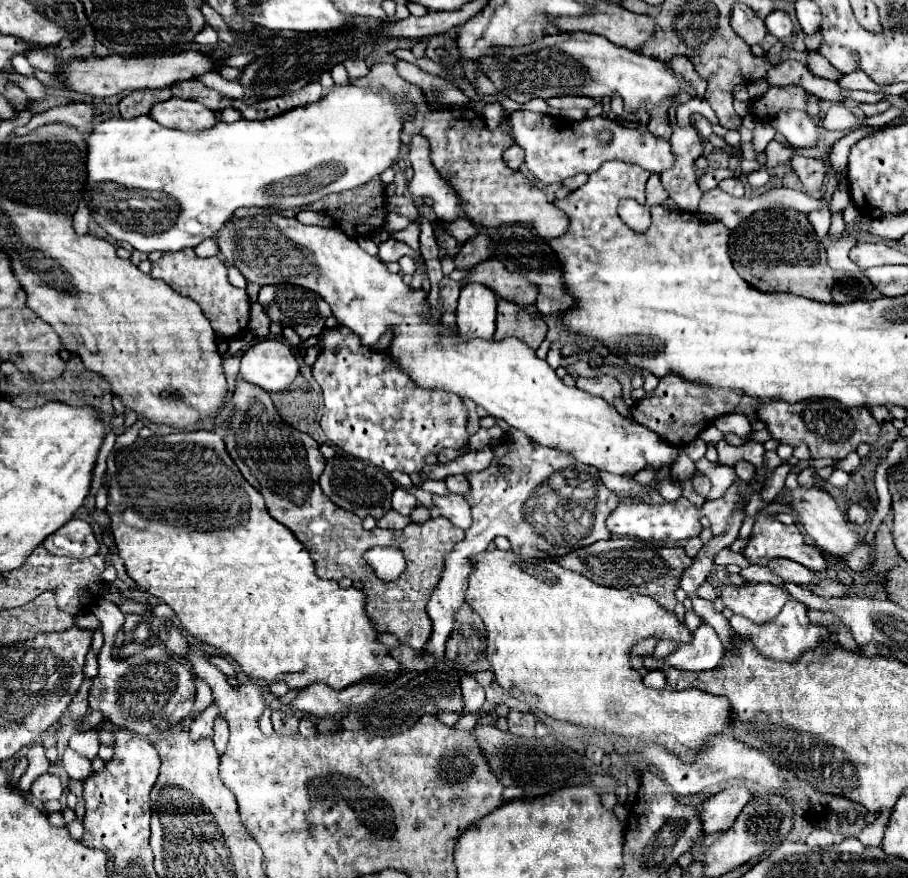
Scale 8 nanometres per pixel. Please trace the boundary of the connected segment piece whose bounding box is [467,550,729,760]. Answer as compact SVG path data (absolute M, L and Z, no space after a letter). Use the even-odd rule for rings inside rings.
M485 550L473 558L467 604L485 624L487 660L493 668L497 684L517 700L525 700L531 708L537 708L551 718L577 726L599 728L611 734L623 734L639 742L655 742L677 752L679 756L685 756L687 760L693 760L695 752L707 742L707 738L727 728L729 704L725 704L725 700L701 690L647 688L643 686L641 676L631 668L629 650L641 638L669 638L679 644L691 640L691 632L685 624L681 624L655 600L649 600L649 596L599 586L583 574L567 570L557 562L541 558L523 560L511 550Z

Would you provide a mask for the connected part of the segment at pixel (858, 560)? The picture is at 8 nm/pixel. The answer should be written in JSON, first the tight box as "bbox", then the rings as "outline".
{"bbox":[791,488,873,572],"outline":[[[797,488],[797,490],[791,490],[793,494],[793,502],[791,506],[799,512],[801,520],[803,520],[803,526],[805,526],[805,532],[813,538],[815,546],[833,554],[833,556],[839,556],[845,560],[845,564],[853,570],[853,572],[863,572],[865,568],[871,566],[871,560],[873,560],[873,546],[869,542],[865,542],[855,530],[853,530],[853,524],[849,520],[845,520],[843,512],[839,510],[839,504],[837,500],[819,490],[819,488]]]}

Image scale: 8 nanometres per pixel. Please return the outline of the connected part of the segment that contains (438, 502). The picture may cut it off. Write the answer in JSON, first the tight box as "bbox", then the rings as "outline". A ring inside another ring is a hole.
{"bbox":[433,494,471,530],"outline":[[[449,494],[449,496],[433,496],[433,504],[441,516],[453,522],[457,528],[467,530],[471,526],[471,510],[463,496]]]}

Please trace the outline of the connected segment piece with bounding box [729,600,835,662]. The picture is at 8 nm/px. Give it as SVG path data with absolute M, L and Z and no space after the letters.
M789 600L785 604L785 608L769 622L769 624L753 624L747 618L741 618L737 614L733 614L733 618L729 620L731 628L739 634L739 636L749 636L755 640L755 648L763 654L769 656L773 660L789 660L793 662L797 656L801 656L801 652L805 648L815 648L821 640L835 640L833 634L829 634L825 628L811 624L807 618L807 606L797 602L797 600Z

